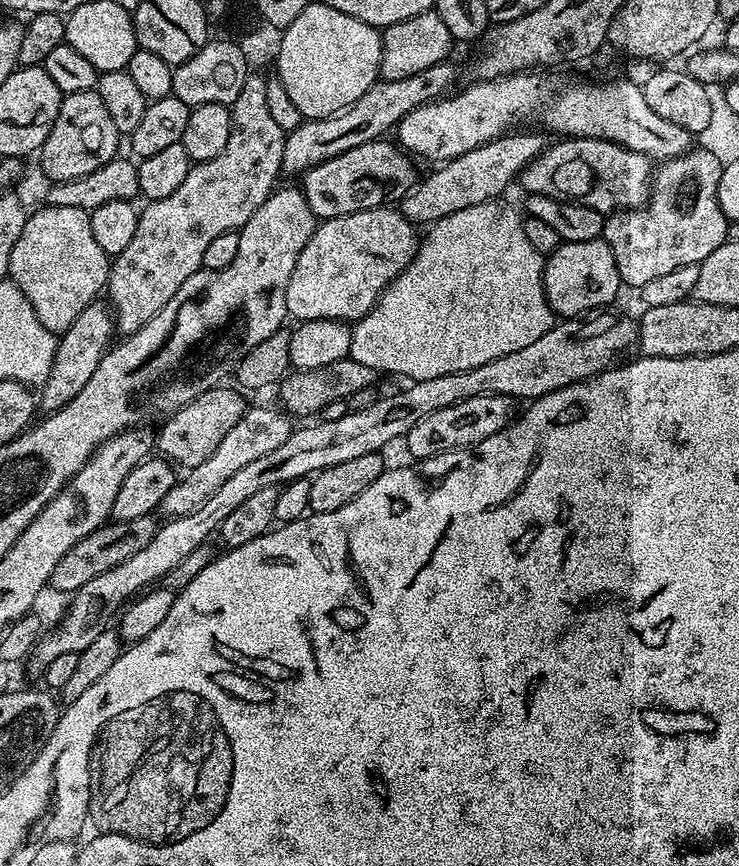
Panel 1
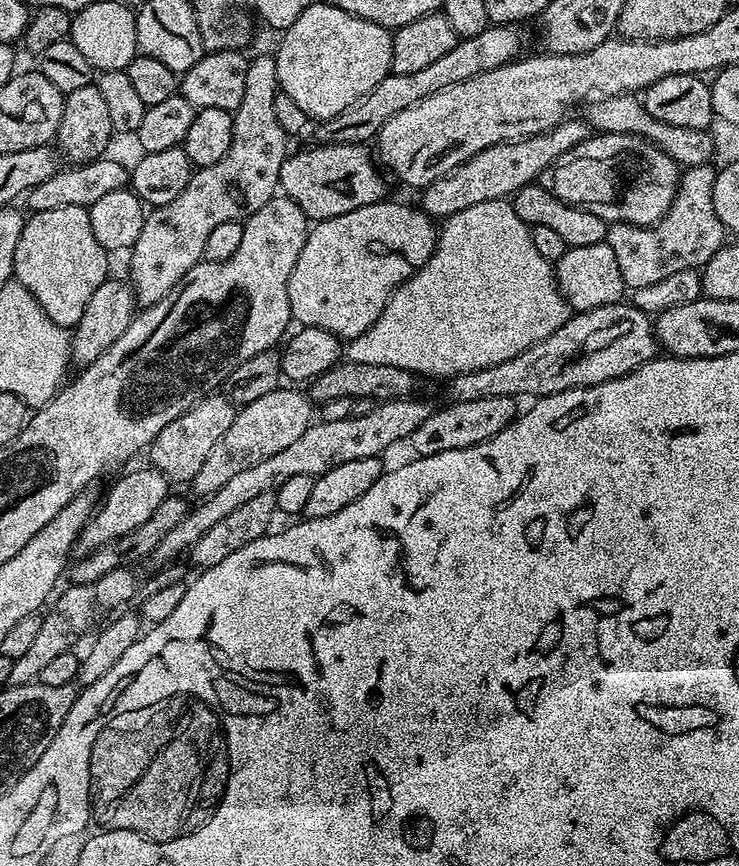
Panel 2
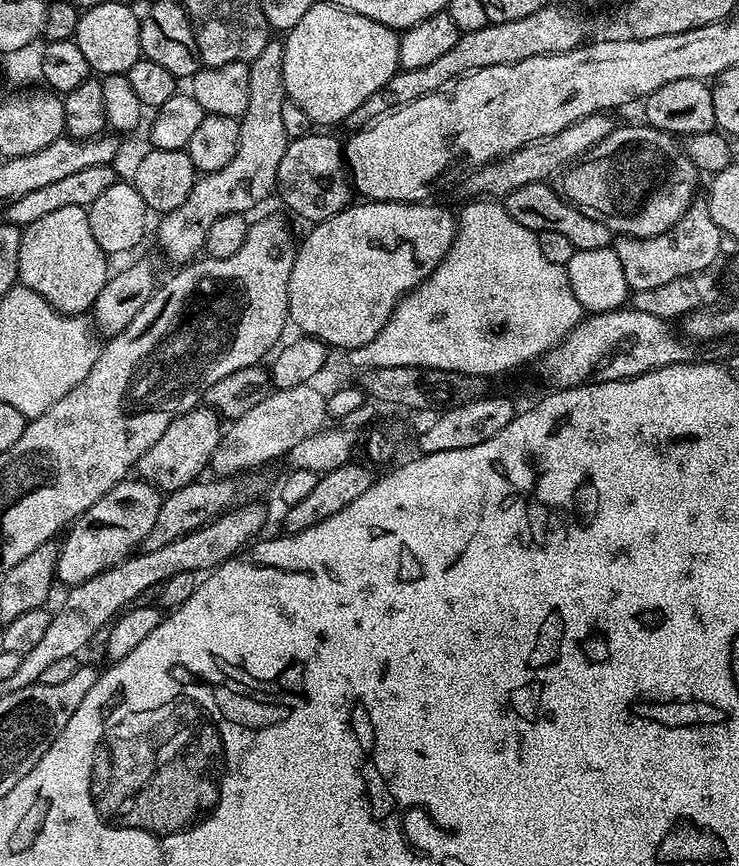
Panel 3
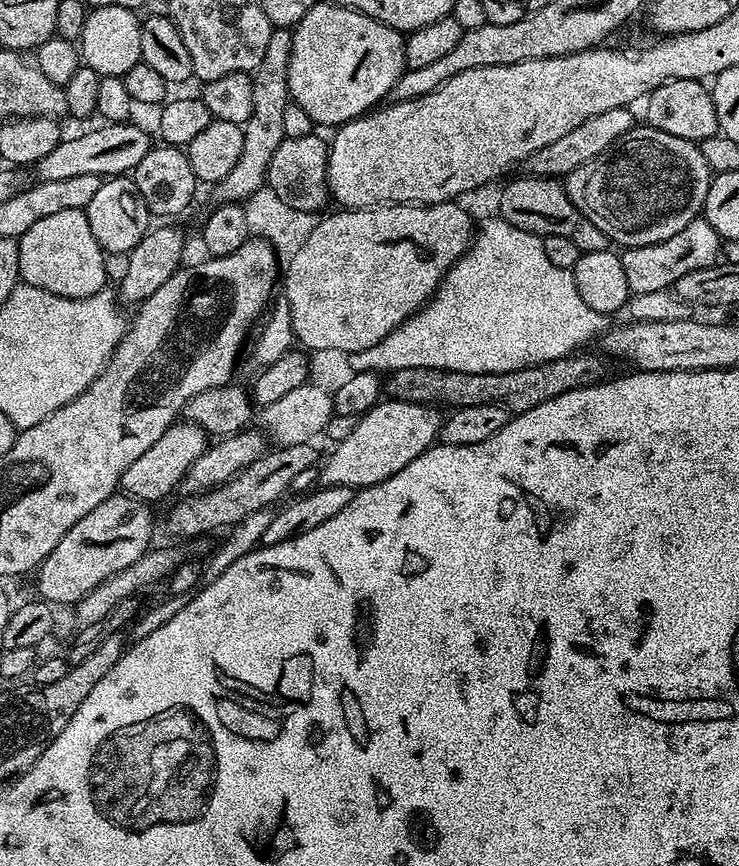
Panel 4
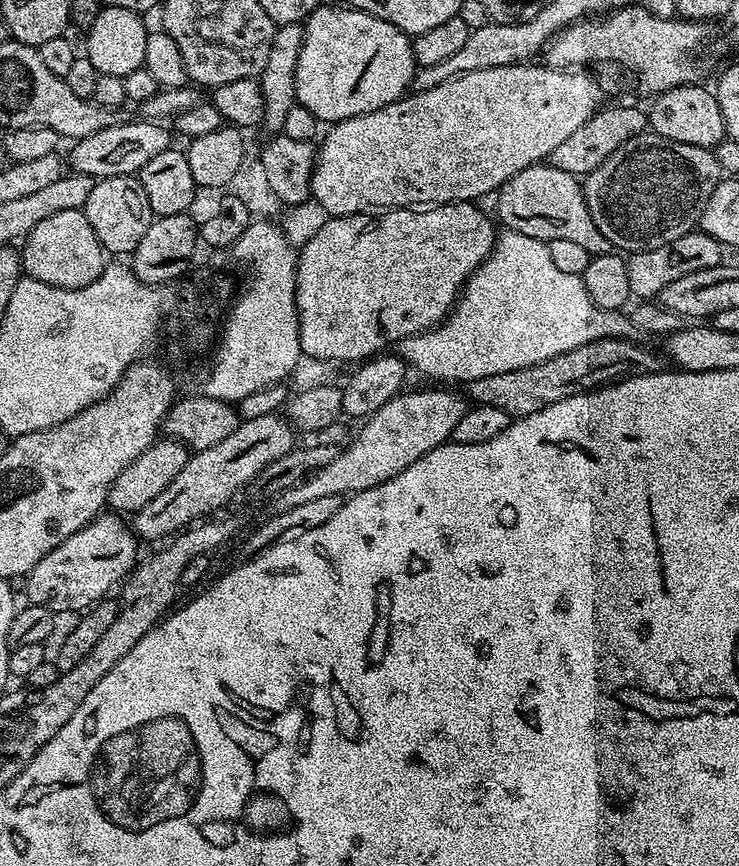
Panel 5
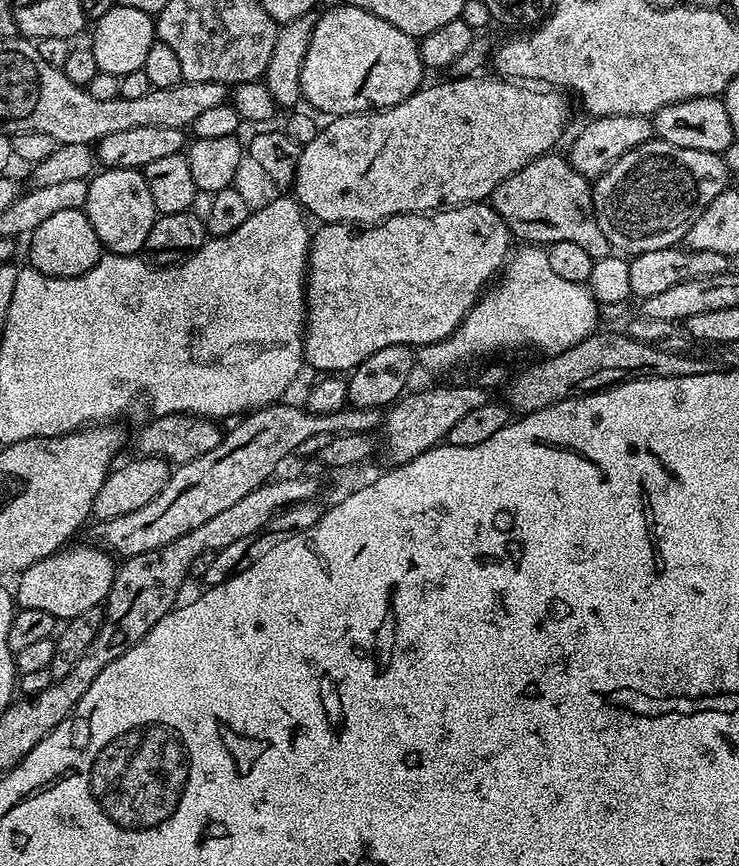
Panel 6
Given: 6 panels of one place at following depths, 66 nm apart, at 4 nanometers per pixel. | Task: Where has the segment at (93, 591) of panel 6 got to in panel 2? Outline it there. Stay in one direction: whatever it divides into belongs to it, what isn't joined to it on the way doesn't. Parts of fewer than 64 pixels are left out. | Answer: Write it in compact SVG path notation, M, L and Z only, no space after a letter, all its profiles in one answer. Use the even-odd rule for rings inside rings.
M143 467L137 472L130 473L129 476L122 477L105 494L104 501L101 504L99 501L98 507L92 513L92 519L89 520L79 540L76 541L75 551L77 553L90 553L103 544L109 544L111 540L117 540L138 530L138 526L142 526L142 522L146 522L146 518L150 518L150 514L154 514L158 506L162 506L162 502L170 495L170 482L156 468Z

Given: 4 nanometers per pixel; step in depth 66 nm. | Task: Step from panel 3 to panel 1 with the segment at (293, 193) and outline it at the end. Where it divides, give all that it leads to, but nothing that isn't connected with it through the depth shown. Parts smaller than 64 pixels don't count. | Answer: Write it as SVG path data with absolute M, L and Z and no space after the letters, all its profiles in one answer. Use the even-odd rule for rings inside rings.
M381 138L354 146L354 150L346 150L334 158L324 160L304 173L302 191L317 221L333 220L346 214L387 205L391 196L402 198L417 183L413 157L389 140Z

